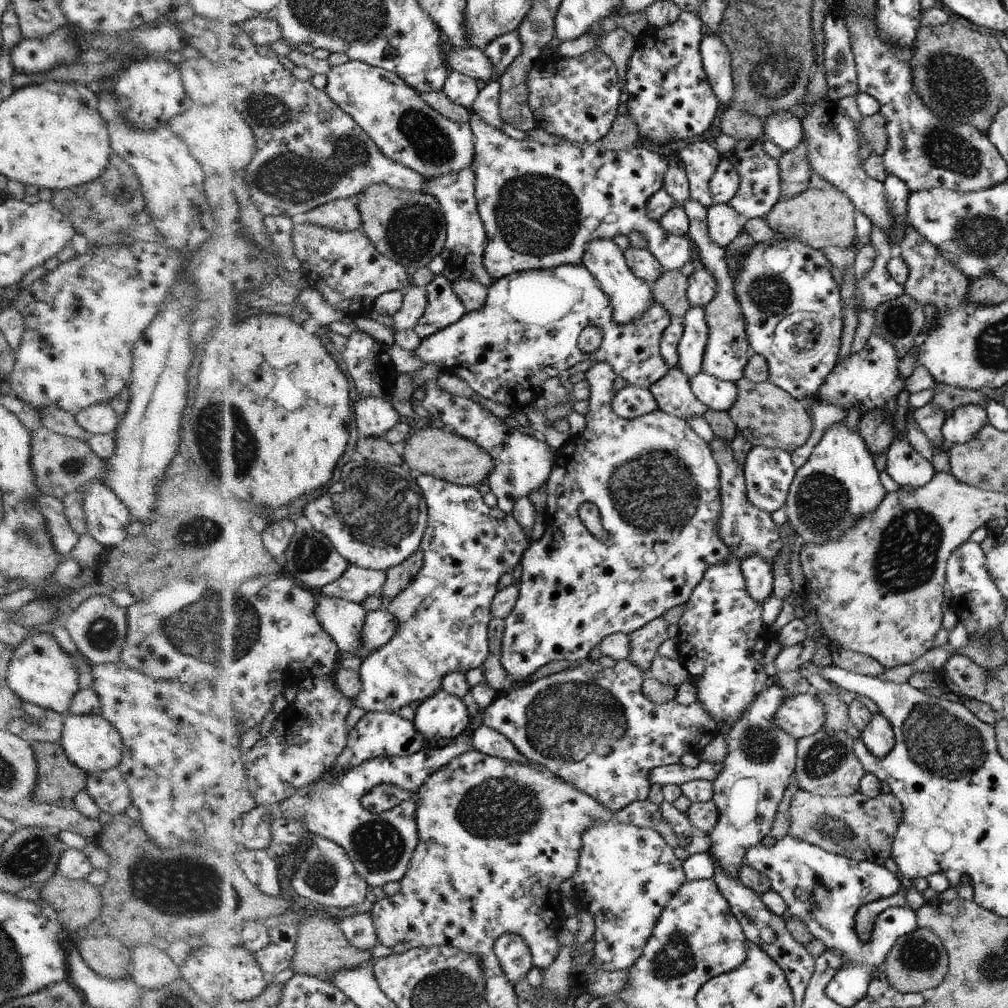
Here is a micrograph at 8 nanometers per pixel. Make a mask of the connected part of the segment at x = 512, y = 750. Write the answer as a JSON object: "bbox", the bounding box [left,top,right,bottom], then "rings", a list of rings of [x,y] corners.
{"bbox":[471,724,528,764],"rings":[[[484,724],[474,731],[471,743],[474,749],[480,750],[488,756],[496,756],[502,760],[512,760],[512,762],[520,762],[520,764],[526,764],[528,761],[518,752],[517,747],[511,740],[508,740],[507,736]]]}

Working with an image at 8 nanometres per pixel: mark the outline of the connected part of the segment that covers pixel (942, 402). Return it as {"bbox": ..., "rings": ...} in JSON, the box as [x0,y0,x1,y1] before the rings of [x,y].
{"bbox":[931,383,990,417],"rings":[[[935,383],[934,398],[932,398],[931,403],[938,406],[940,410],[944,410],[946,417],[948,417],[960,406],[974,404],[974,406],[985,407],[989,401],[990,399],[985,396],[983,391],[961,389],[944,383]]]}

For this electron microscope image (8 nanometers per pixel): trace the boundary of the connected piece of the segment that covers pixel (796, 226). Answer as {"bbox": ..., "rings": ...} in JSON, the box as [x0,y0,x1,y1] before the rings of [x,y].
{"bbox":[764,186,857,249],"rings":[[[831,186],[823,189],[806,189],[802,194],[780,198],[769,214],[764,216],[764,220],[776,234],[786,239],[799,240],[812,248],[822,249],[828,246],[847,248],[857,240],[855,216],[856,208],[850,197]]]}

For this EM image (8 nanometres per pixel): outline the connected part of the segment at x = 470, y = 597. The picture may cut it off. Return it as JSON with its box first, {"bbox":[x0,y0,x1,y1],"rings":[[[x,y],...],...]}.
{"bbox":[354,475,531,712],"rings":[[[418,475],[418,481],[430,506],[430,522],[422,543],[426,562],[420,574],[400,596],[387,604],[398,618],[400,631],[384,648],[364,657],[361,676],[364,692],[354,700],[356,707],[368,711],[399,712],[404,706],[416,707],[444,689],[444,680],[452,672],[469,673],[480,668],[490,654],[490,604],[502,590],[502,576],[517,572],[522,555],[530,548],[531,532],[524,532],[514,516],[496,507],[488,507],[477,487],[458,486],[430,475]]]}

